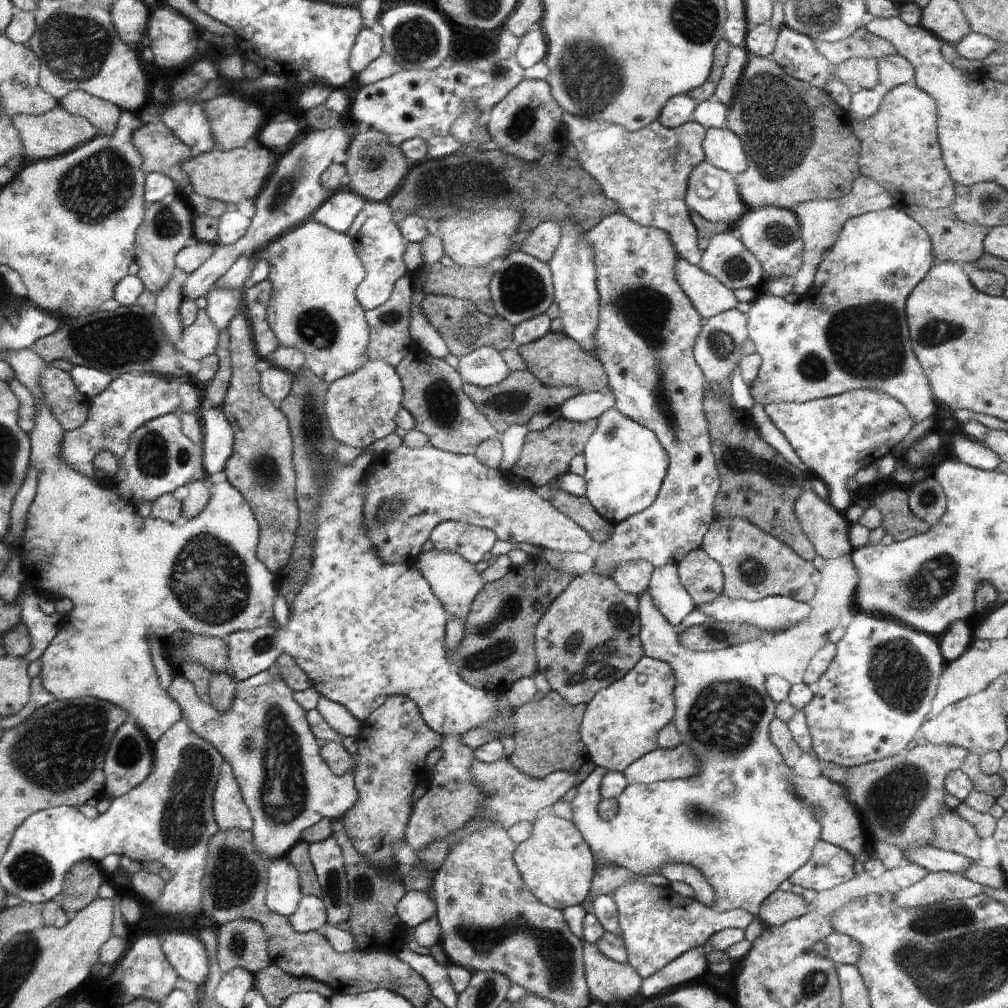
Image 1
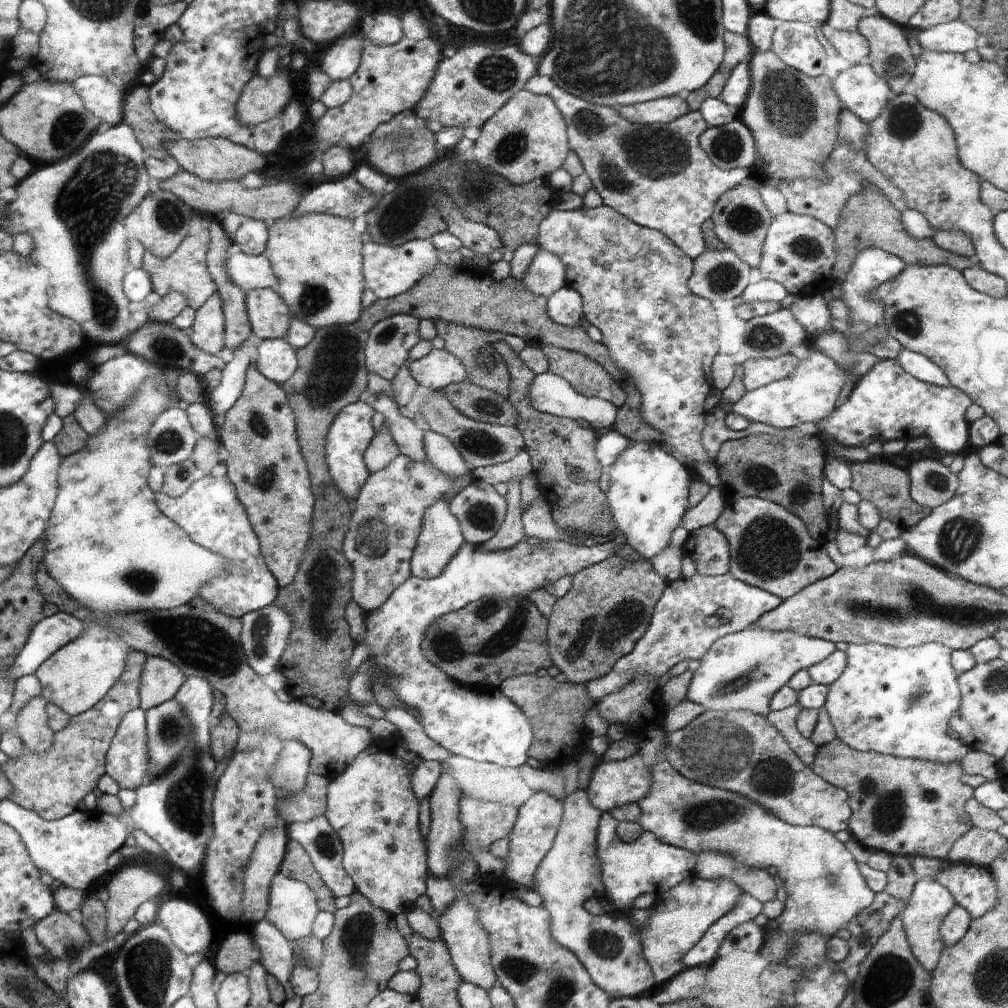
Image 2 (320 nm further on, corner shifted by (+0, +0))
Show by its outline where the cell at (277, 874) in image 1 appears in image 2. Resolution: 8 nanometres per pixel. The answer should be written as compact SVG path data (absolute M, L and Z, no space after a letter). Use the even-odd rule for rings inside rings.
M267 917L254 924L253 935L256 946L262 952L261 964L264 970L280 982L287 996L285 1002L290 1002L295 996L292 976L298 965L292 943Z

